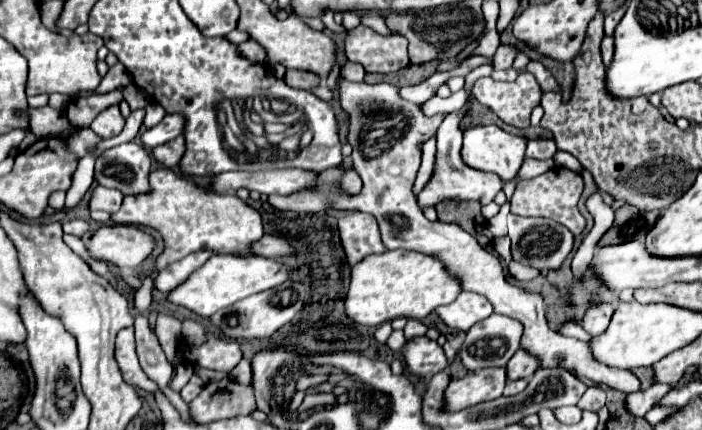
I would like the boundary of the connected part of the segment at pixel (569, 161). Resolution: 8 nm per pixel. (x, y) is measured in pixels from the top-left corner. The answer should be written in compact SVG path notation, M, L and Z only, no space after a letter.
M557 150L553 159L554 159L555 165L557 167L565 167L565 168L571 169L572 171L575 171L576 173L579 173L579 174L581 174L583 171L582 165L570 153L567 153L565 151L561 151L561 150Z

